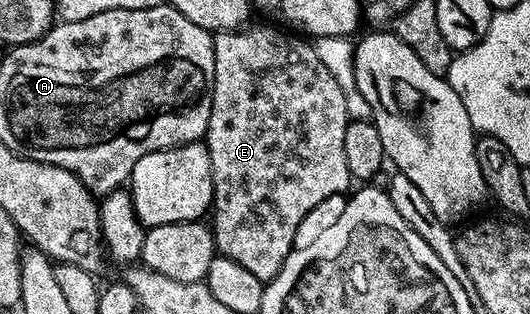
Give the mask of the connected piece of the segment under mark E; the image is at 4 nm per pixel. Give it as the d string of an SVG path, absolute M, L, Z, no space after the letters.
M246 25L233 31L219 31L214 35L214 92L212 93L212 113L204 136L204 144L211 155L211 173L214 182L212 230L217 254L236 261L236 265L244 265L244 269L249 269L254 276L260 277L263 281L269 281L278 276L288 253L295 249L294 238L297 237L298 226L305 221L306 214L316 210L321 203L328 202L333 195L345 196L351 190L352 178L344 157L344 131L348 116L344 89L340 89L340 81L336 81L336 77L328 73L324 61L320 61L313 42L307 41L301 34L291 33L286 29L277 31L274 27L250 26Z

